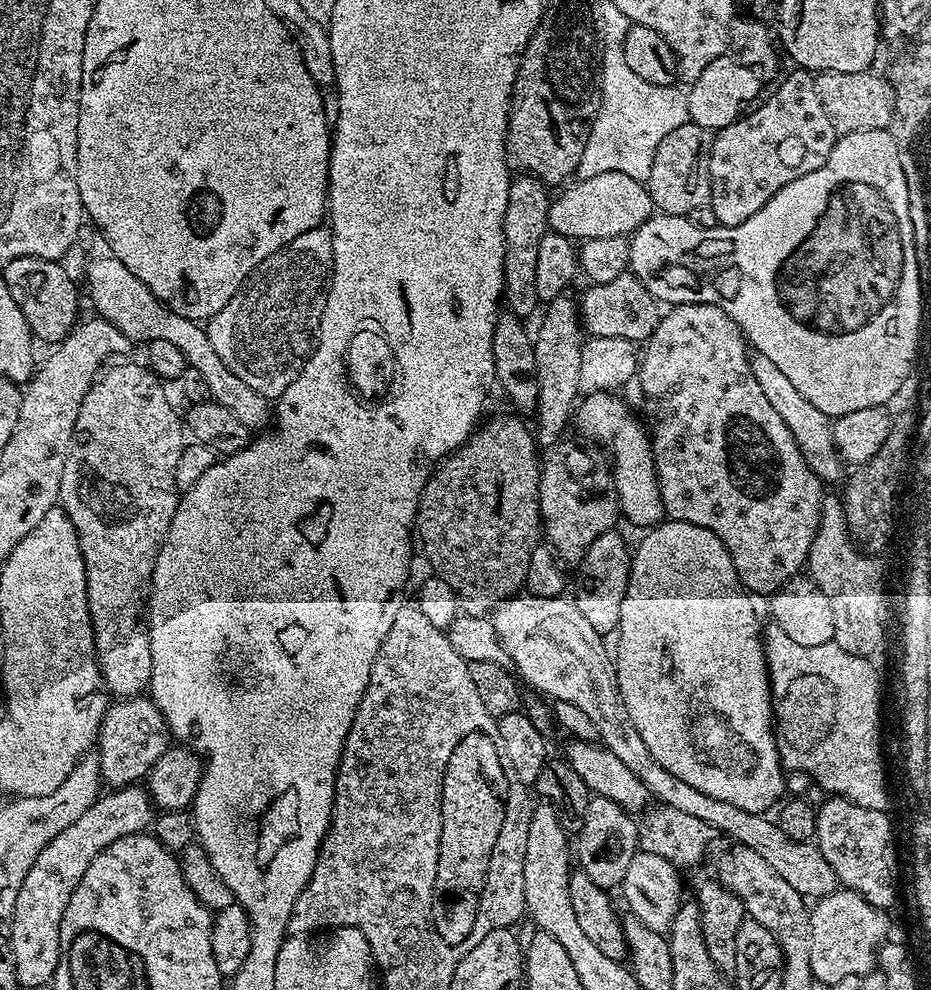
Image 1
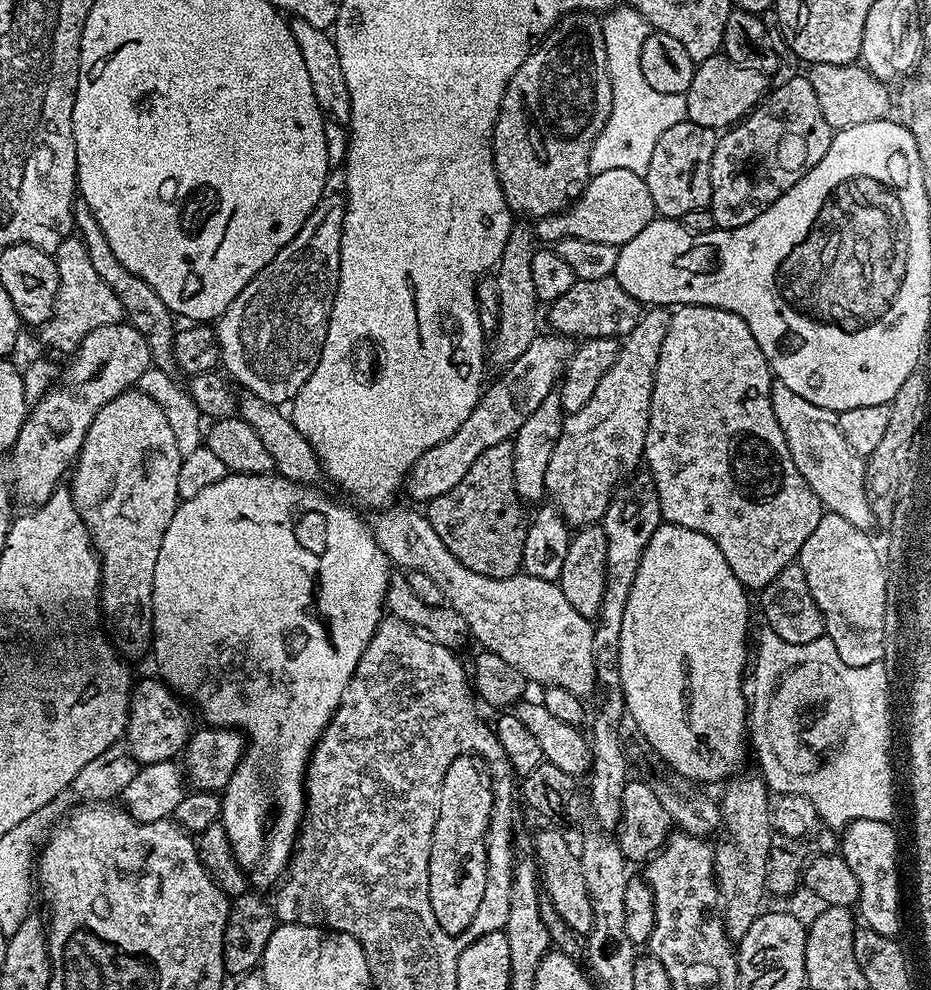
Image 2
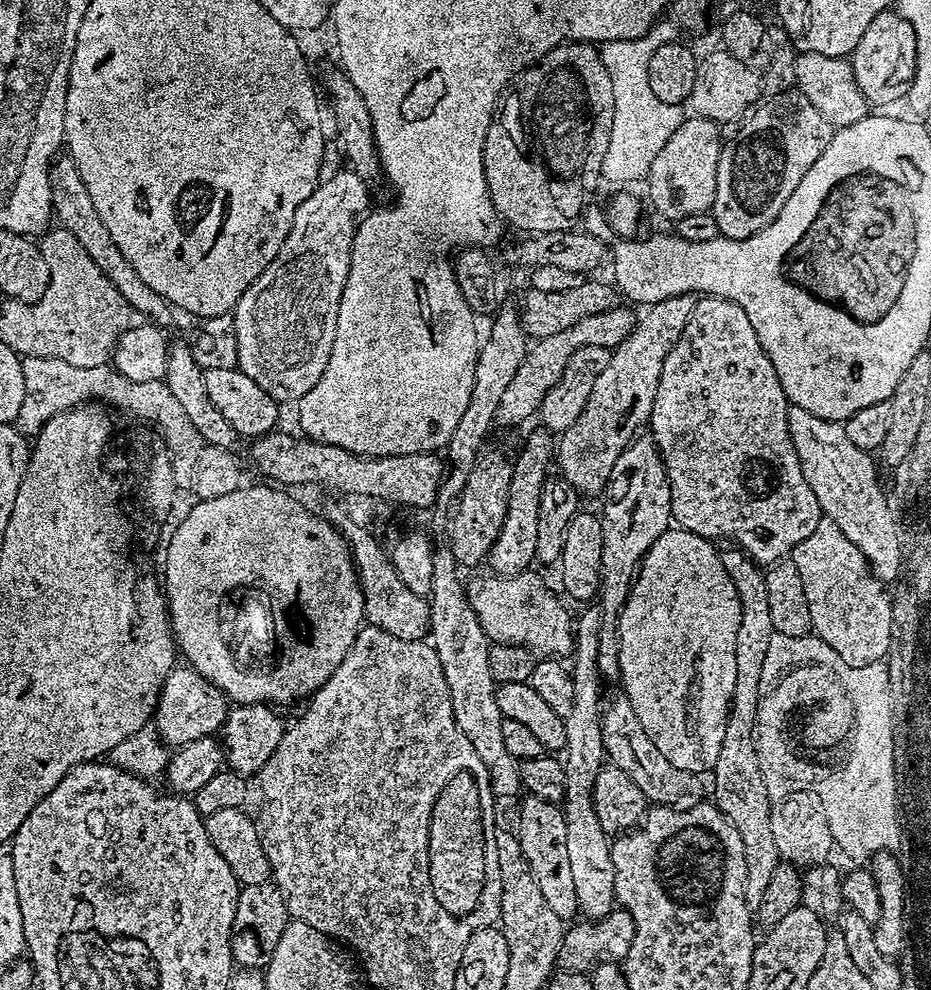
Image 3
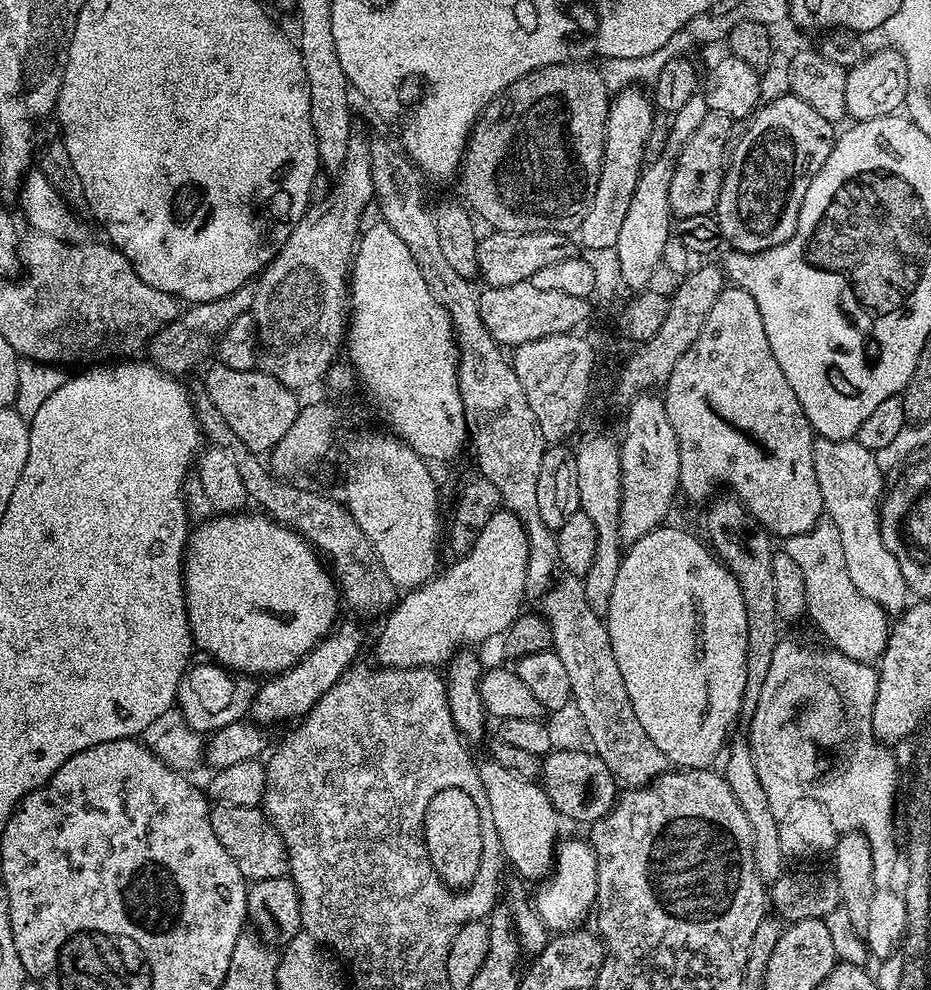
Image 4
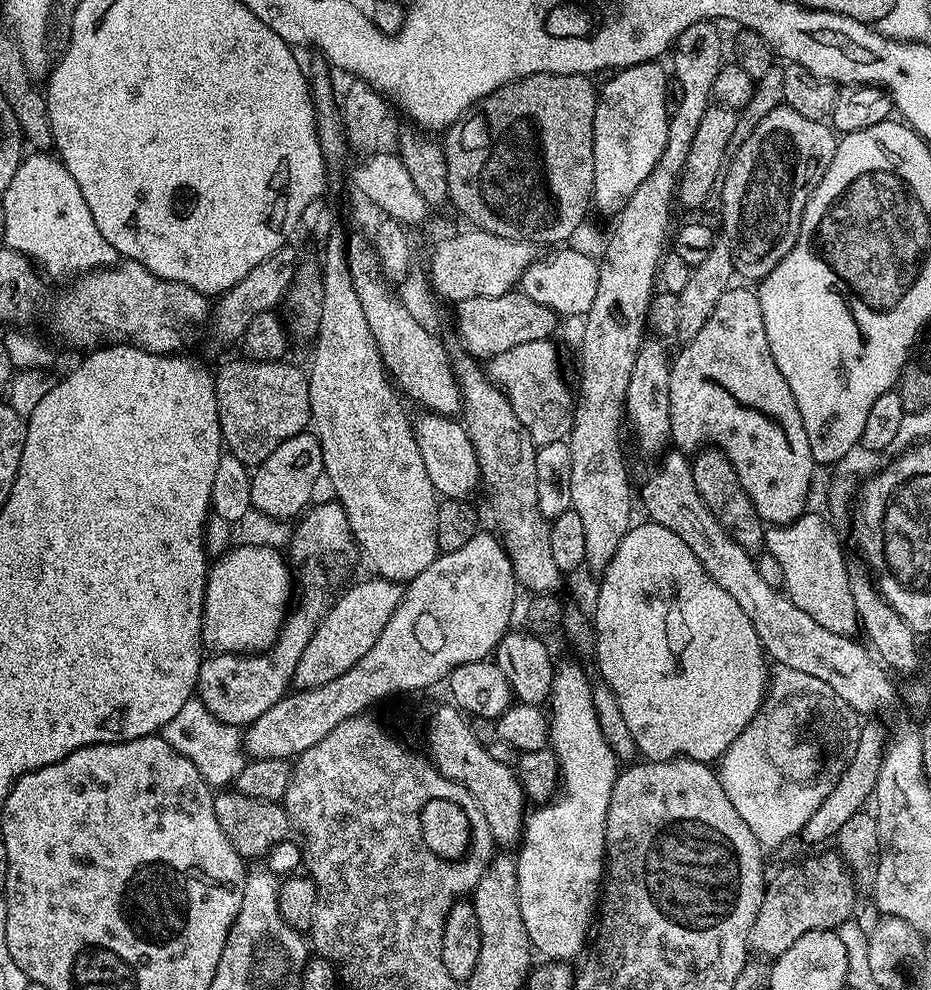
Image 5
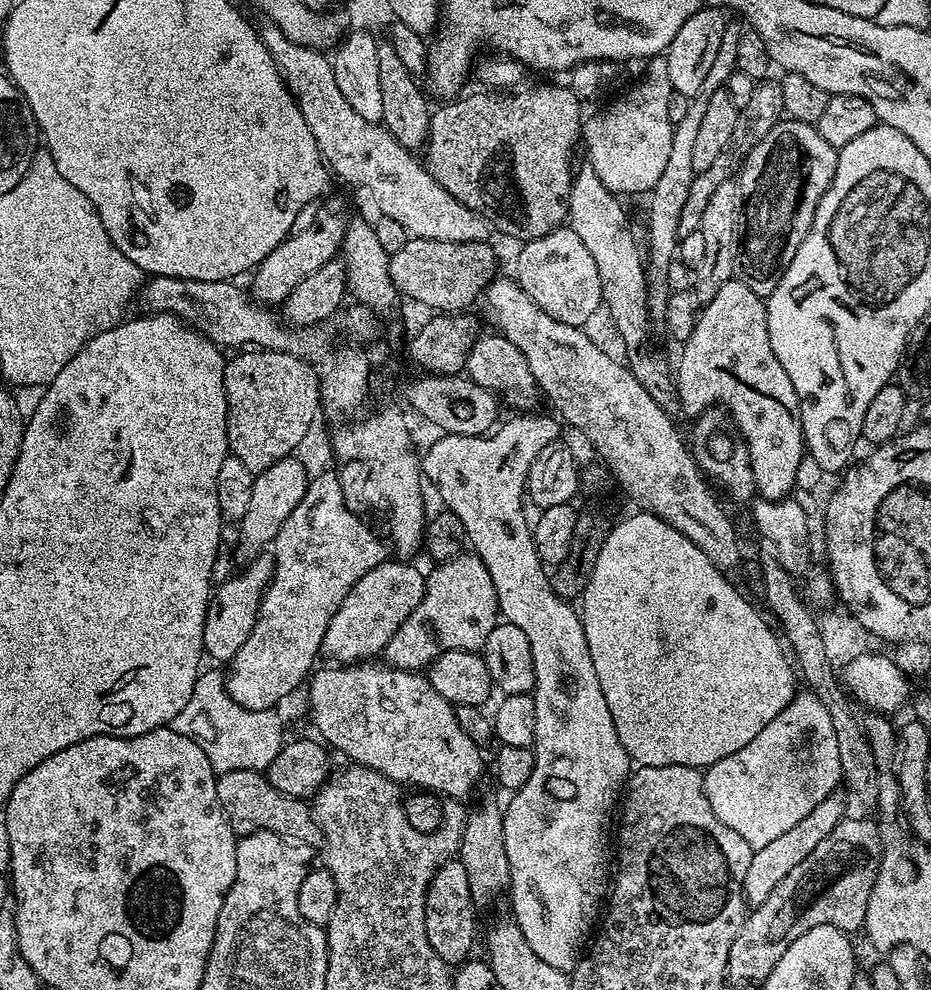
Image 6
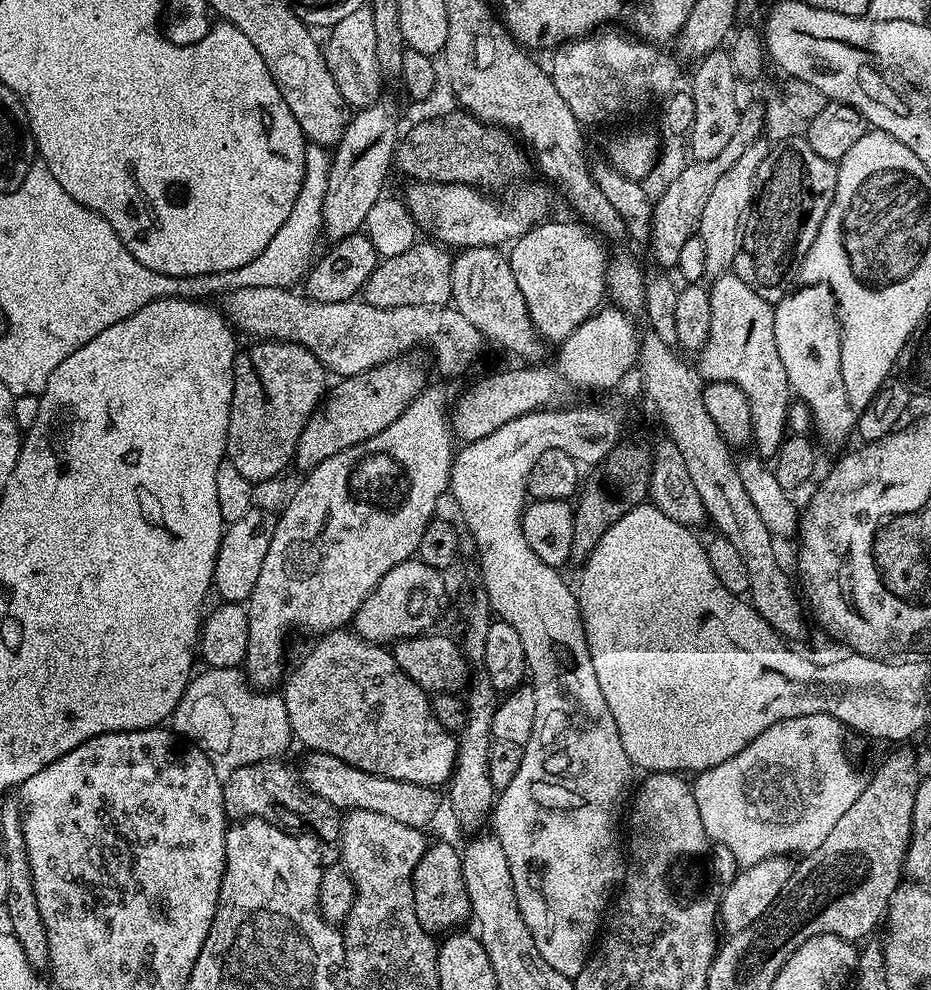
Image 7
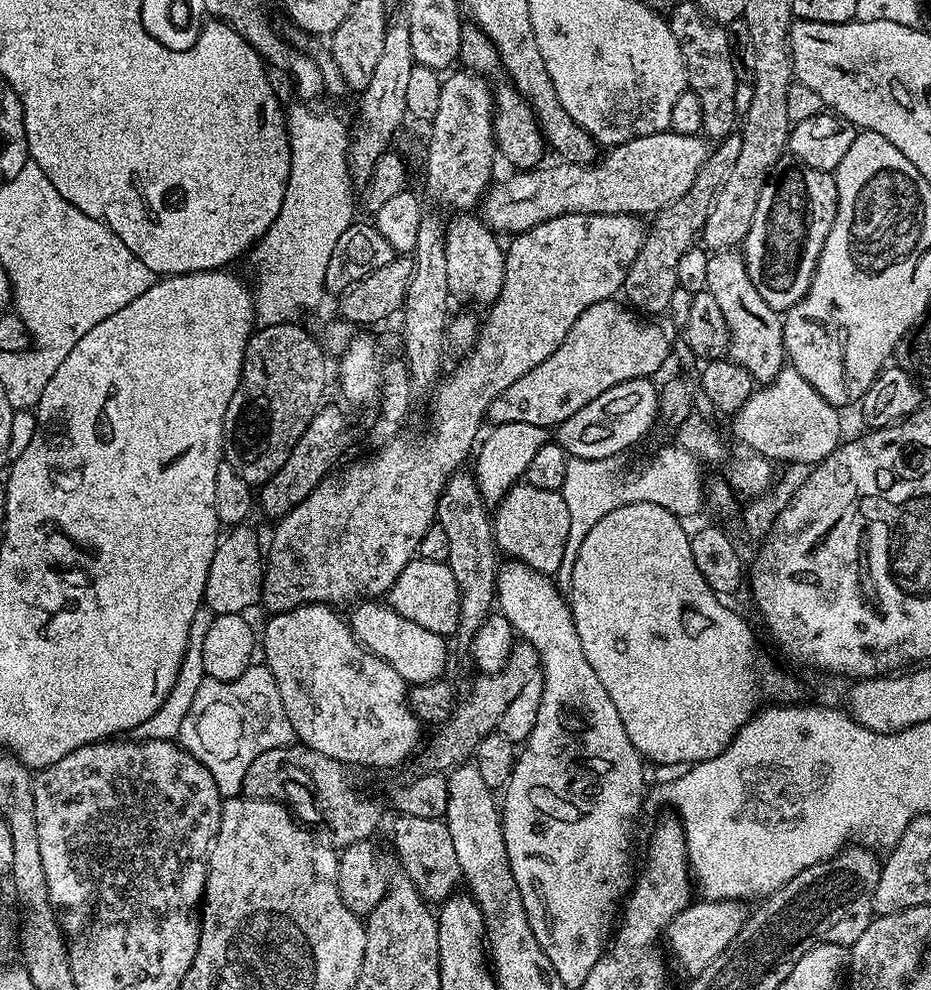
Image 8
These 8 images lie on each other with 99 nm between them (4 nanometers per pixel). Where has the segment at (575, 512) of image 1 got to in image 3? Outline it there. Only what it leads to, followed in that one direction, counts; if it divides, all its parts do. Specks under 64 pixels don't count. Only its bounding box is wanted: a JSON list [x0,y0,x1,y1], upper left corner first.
[554,296,697,497]

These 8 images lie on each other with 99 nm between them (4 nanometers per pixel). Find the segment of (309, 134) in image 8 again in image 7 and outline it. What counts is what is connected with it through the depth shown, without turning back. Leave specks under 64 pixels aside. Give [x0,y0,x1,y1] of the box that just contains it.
[224,144,331,294]

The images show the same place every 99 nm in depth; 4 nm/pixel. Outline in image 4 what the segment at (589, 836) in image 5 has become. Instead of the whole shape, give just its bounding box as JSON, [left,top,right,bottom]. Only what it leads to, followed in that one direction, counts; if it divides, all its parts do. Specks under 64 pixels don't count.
[534,839,596,934]

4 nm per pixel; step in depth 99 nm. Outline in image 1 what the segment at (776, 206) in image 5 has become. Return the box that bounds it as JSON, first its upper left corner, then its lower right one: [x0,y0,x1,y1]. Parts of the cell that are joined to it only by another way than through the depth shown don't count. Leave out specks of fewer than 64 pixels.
[710,70,838,228]

